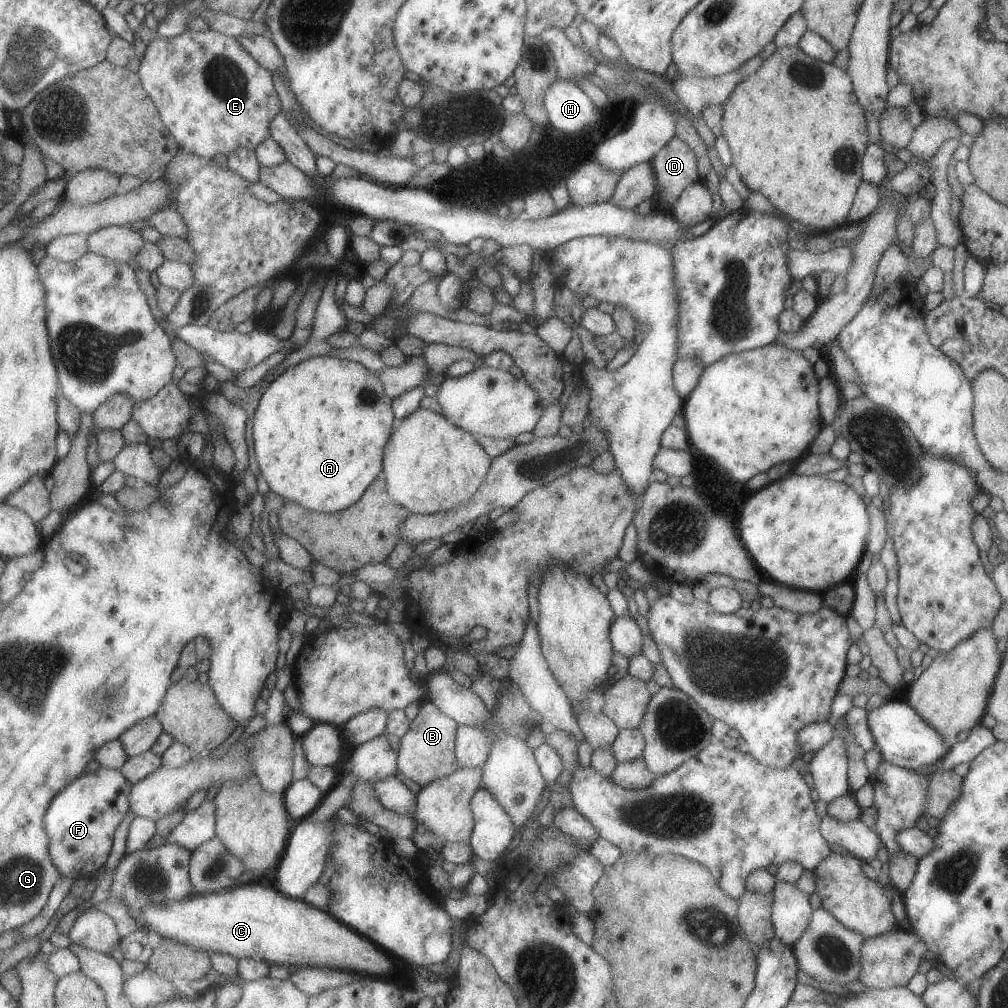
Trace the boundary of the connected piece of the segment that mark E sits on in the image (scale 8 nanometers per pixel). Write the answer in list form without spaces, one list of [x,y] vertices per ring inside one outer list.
[[[208,29],[203,32],[189,31],[185,32],[181,36],[158,38],[148,44],[147,52],[142,58],[142,64],[138,73],[141,75],[143,86],[145,90],[151,95],[151,98],[155,101],[155,106],[158,106],[159,112],[162,114],[163,122],[166,122],[167,128],[175,135],[177,142],[180,144],[181,150],[186,154],[192,153],[197,156],[203,156],[207,159],[212,159],[217,154],[225,154],[229,156],[231,152],[235,152],[237,148],[249,148],[249,150],[256,150],[257,146],[263,142],[263,140],[271,137],[271,130],[269,130],[269,124],[271,120],[282,112],[282,102],[277,94],[277,88],[275,88],[274,74],[263,68],[259,64],[258,60],[255,60],[248,50],[245,50],[243,44],[237,38],[227,36],[223,32],[219,32],[215,29]]]

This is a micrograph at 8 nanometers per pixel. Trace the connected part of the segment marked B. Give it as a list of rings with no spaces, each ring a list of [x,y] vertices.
[[[428,699],[420,703],[419,712],[412,721],[409,732],[400,739],[398,766],[401,775],[423,787],[435,782],[437,778],[451,776],[461,769],[456,752],[457,730],[460,725],[451,716],[443,714],[433,701]]]

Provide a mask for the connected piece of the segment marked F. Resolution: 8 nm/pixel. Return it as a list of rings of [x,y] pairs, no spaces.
[[[100,767],[96,773],[83,772],[53,798],[45,824],[51,838],[51,856],[64,879],[75,881],[83,876],[95,876],[107,864],[118,828],[131,814],[132,786],[121,771]]]

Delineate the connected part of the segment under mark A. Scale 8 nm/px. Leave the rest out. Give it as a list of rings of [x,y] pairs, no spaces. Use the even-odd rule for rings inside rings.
[[[318,355],[289,367],[265,388],[255,410],[257,413],[255,434],[253,434],[255,436],[255,448],[257,448],[259,462],[261,462],[261,472],[267,478],[267,482],[271,484],[271,490],[277,492],[279,496],[283,496],[286,501],[297,502],[301,506],[325,514],[341,512],[341,510],[353,506],[355,502],[359,502],[367,488],[375,480],[381,478],[381,474],[384,472],[385,449],[398,425],[391,404],[393,404],[393,400],[387,394],[379,373],[365,368],[363,364],[332,356]]]

